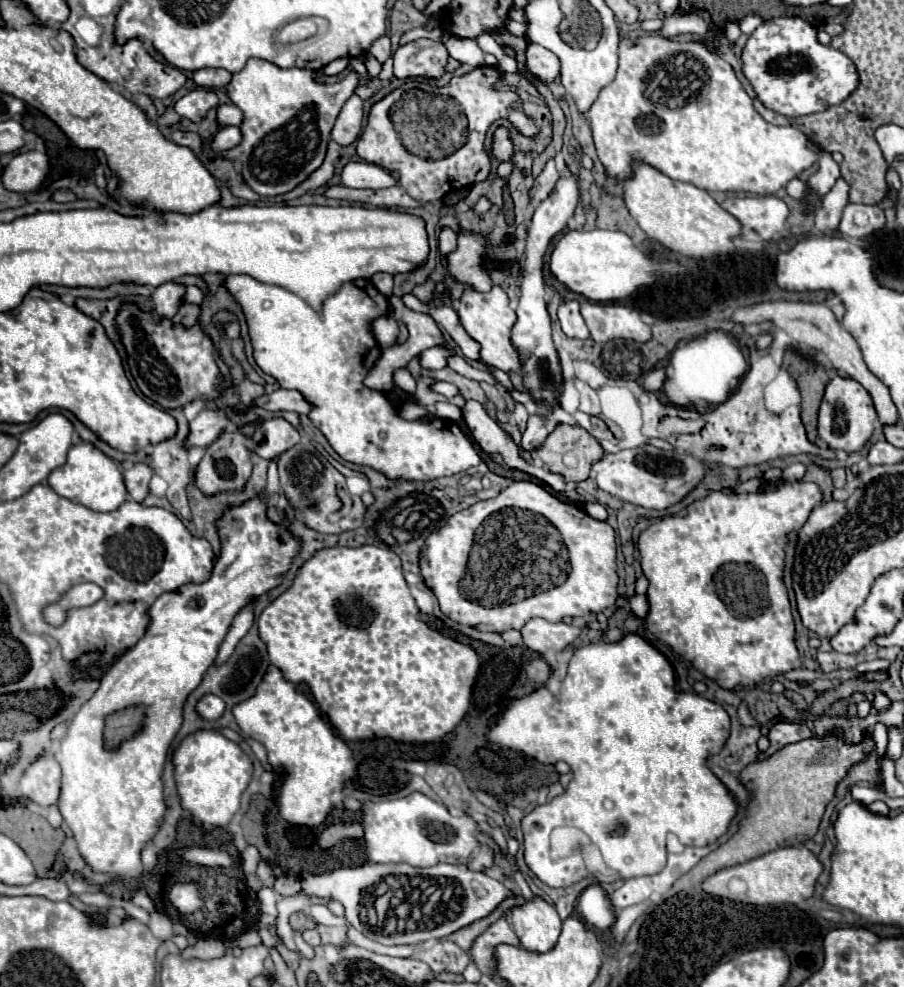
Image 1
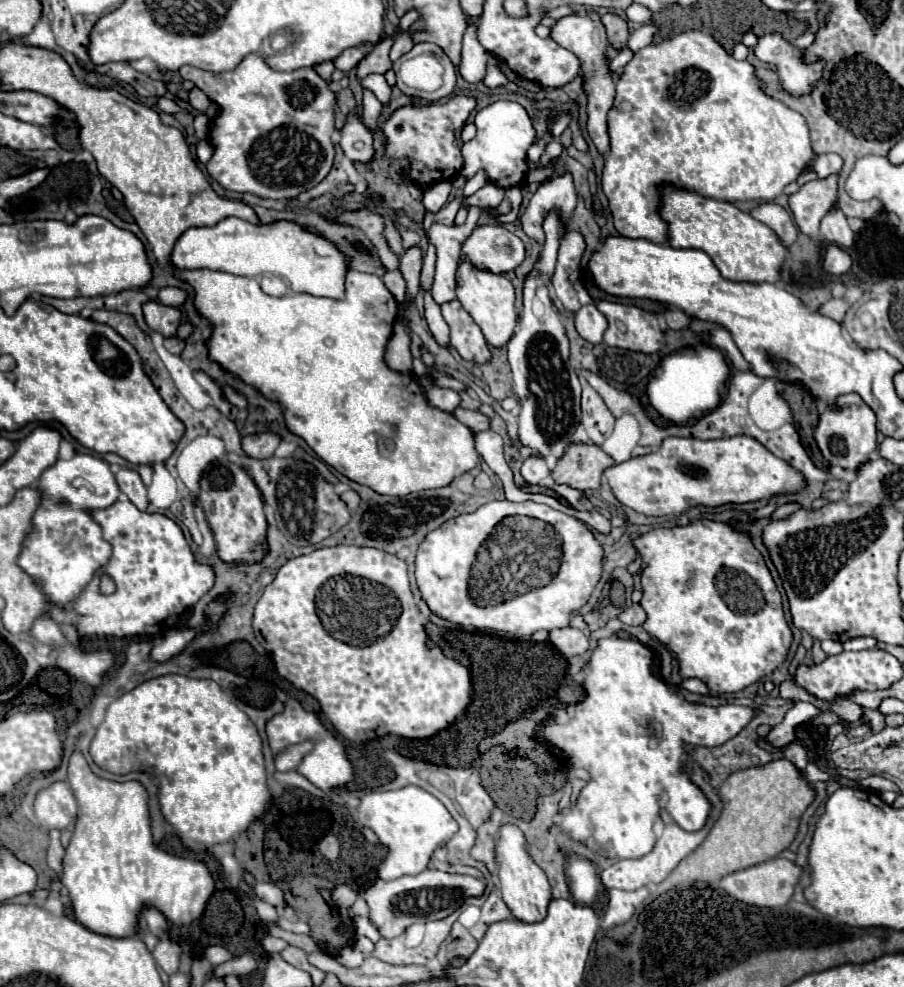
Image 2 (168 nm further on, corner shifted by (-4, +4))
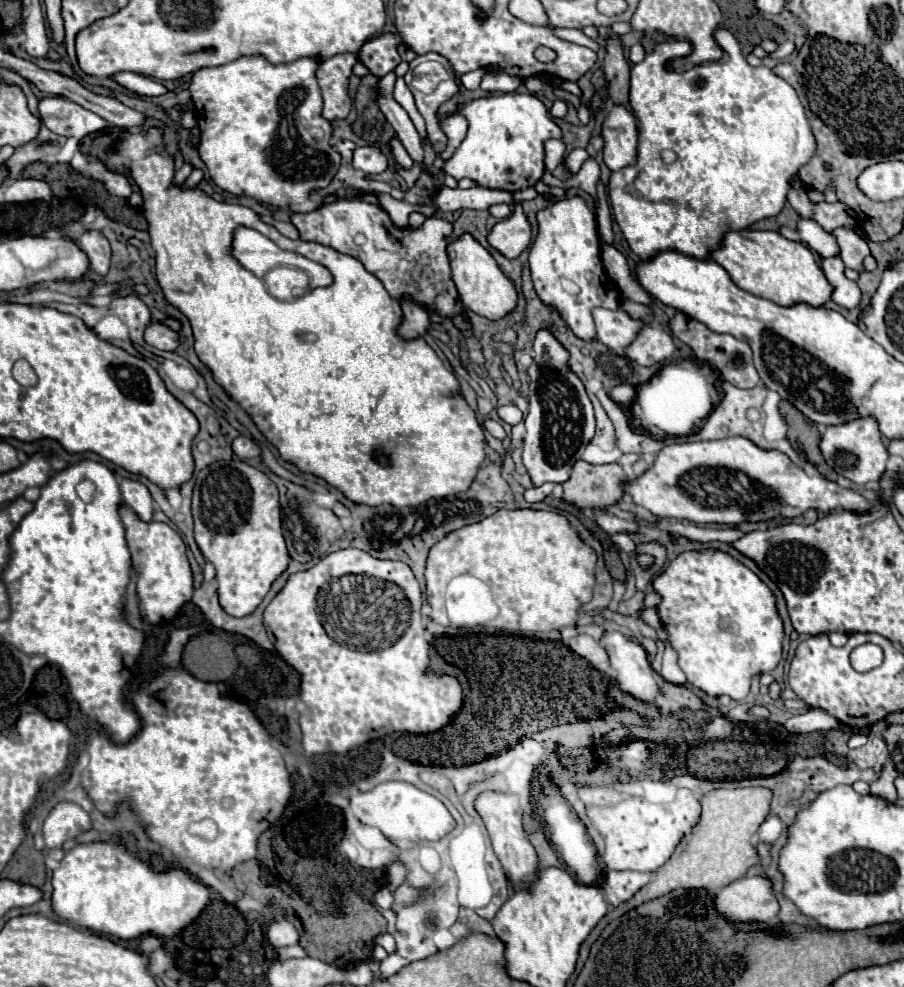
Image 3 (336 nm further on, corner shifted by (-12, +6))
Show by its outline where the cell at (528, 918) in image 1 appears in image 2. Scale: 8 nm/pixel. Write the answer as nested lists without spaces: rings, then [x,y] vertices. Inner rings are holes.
[[[504,825],[498,831],[496,839],[496,863],[498,863],[498,879],[502,899],[512,911],[512,915],[522,923],[538,923],[546,917],[548,905],[552,901],[552,887],[544,875],[544,871],[530,859],[524,843],[524,835],[516,825]]]

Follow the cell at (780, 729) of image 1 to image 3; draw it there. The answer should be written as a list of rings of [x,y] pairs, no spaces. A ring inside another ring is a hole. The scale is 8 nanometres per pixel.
[[[768,817],[760,827],[758,827],[758,839],[760,843],[774,843],[784,829],[784,823],[778,817]]]

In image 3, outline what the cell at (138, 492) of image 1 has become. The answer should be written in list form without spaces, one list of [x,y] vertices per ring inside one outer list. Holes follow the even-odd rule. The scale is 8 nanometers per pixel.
[[[122,479],[120,491],[122,491],[122,501],[126,507],[130,507],[142,521],[152,519],[152,497],[140,481]]]

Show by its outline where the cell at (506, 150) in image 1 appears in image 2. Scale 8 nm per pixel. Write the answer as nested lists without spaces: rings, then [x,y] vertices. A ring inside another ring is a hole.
[[[496,101],[496,103],[488,105],[486,109],[478,111],[476,129],[478,129],[476,137],[462,145],[464,169],[460,171],[460,175],[470,179],[480,169],[486,169],[490,183],[500,185],[502,189],[520,185],[528,175],[526,151],[536,139],[536,131],[532,127],[532,121],[530,121],[526,109],[512,101]]]

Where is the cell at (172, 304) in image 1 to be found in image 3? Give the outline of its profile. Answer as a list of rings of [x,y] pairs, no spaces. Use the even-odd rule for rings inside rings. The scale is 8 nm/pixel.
[[[152,323],[148,325],[146,333],[144,333],[144,341],[160,351],[176,351],[178,347],[178,333],[160,325],[160,323]]]

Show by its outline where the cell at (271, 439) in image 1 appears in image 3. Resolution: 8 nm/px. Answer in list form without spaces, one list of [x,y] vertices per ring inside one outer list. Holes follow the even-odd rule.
[[[238,435],[234,441],[232,441],[232,451],[240,457],[240,459],[252,459],[252,457],[260,457],[260,447],[254,445],[250,439]]]

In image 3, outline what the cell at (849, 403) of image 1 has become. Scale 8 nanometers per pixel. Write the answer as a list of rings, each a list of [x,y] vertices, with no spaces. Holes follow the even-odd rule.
[[[872,417],[856,419],[850,423],[844,423],[840,427],[826,427],[826,433],[822,435],[822,441],[820,441],[820,449],[822,449],[826,463],[838,475],[846,477],[848,481],[852,481],[856,485],[866,485],[870,481],[878,483],[886,471],[888,451],[882,443],[882,435],[878,431],[876,421],[872,421]]]

